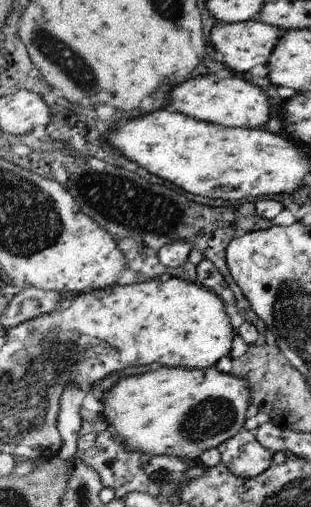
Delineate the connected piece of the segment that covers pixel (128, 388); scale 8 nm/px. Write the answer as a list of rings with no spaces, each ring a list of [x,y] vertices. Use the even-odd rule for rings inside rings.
[[[215,366],[205,369],[187,369],[180,367],[159,367],[156,370],[148,370],[142,374],[122,377],[118,380],[117,384],[113,385],[103,396],[103,402],[97,410],[103,415],[107,428],[130,450],[146,453],[150,456],[156,455],[174,455],[178,458],[188,460],[190,463],[198,462],[199,456],[208,449],[216,449],[218,445],[222,445],[229,438],[235,436],[236,432],[242,429],[242,422],[244,422],[244,414],[248,408],[248,388],[246,388],[246,379],[240,379],[239,376],[222,373],[216,370]],[[228,400],[230,400],[230,408],[232,408],[232,416],[234,420],[230,422],[240,422],[240,424],[228,424]]]

